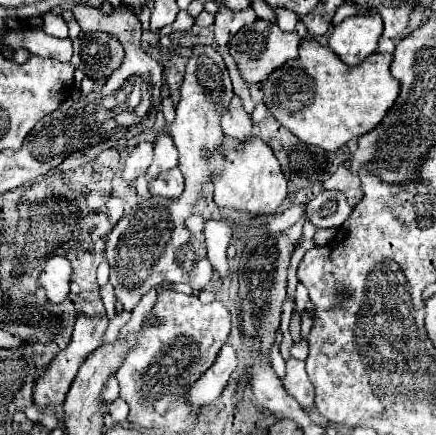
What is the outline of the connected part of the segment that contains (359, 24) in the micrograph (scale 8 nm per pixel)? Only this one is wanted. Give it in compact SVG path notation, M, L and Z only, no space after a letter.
M349 16L331 30L329 48L347 66L357 66L377 50L381 32L381 16Z

